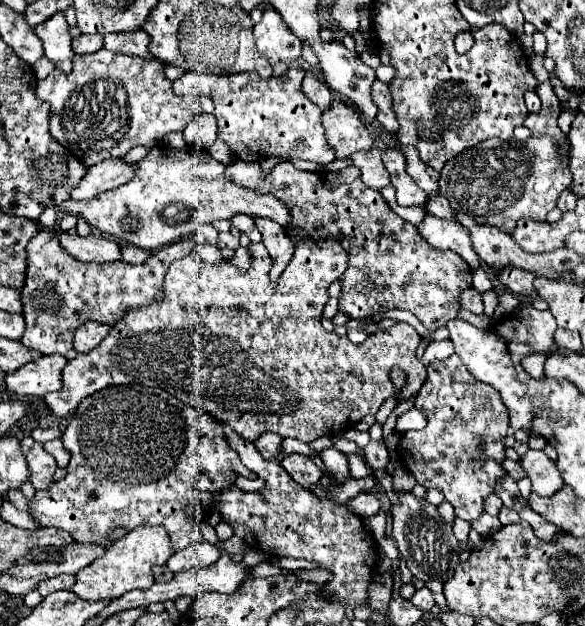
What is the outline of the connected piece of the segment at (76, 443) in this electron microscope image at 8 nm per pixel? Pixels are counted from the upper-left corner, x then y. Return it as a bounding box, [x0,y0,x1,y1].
[29,384,257,550]

